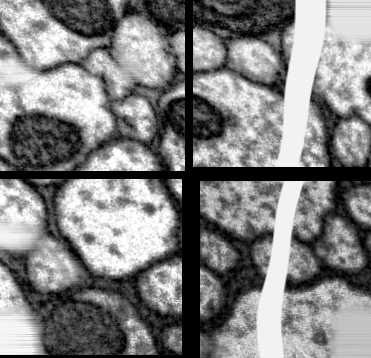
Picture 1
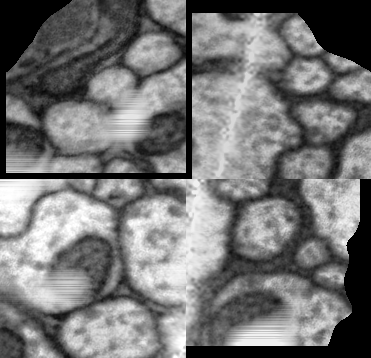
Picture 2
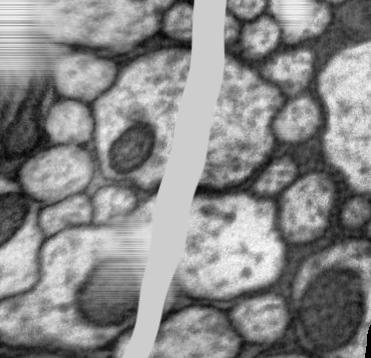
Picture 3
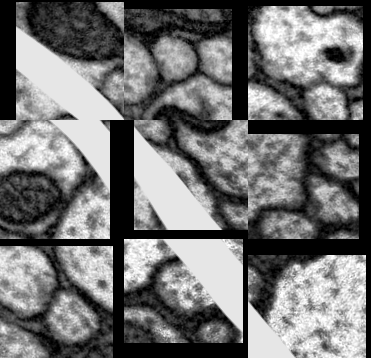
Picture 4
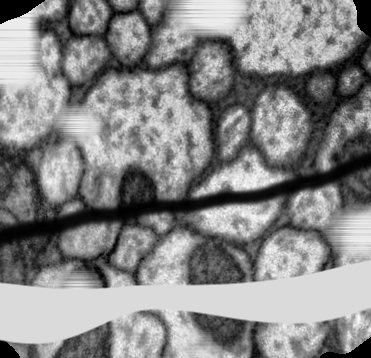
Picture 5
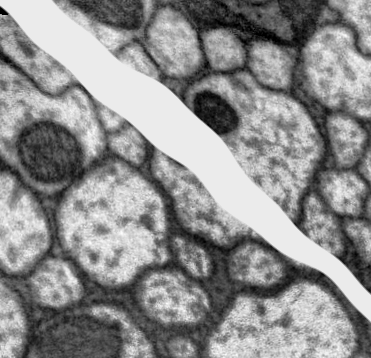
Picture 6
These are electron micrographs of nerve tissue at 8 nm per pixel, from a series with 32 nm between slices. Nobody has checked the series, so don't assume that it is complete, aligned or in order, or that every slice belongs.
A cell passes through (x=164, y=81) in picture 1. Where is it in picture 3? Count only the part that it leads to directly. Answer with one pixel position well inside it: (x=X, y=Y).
(x=51, y=176)

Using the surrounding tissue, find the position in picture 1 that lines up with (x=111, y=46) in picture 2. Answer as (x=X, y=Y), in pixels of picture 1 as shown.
(x=233, y=23)

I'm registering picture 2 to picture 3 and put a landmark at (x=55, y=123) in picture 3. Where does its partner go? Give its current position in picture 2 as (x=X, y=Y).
(x=100, y=81)

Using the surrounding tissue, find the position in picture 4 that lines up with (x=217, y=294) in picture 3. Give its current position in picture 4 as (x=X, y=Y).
(x=69, y=271)

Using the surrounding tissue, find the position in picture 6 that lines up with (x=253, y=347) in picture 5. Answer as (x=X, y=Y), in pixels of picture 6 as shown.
(x=5, y=167)

